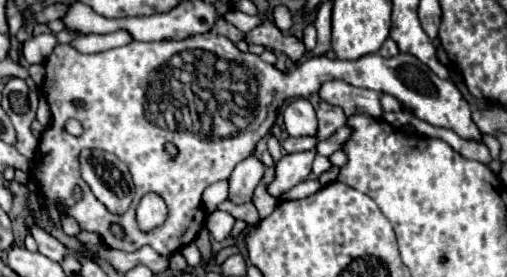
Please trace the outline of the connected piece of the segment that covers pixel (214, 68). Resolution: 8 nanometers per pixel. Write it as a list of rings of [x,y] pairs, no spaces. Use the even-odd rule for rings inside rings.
[[[210,32],[208,36],[192,36],[192,40],[164,40],[164,42],[130,42],[120,48],[112,48],[100,54],[80,54],[70,44],[56,46],[52,54],[48,56],[46,64],[46,100],[50,104],[52,112],[52,124],[48,130],[44,130],[40,138],[40,156],[30,172],[32,180],[38,182],[40,194],[48,204],[50,218],[56,226],[60,226],[58,220],[58,206],[56,202],[62,202],[72,196],[74,188],[80,186],[82,198],[64,210],[64,214],[72,216],[82,230],[90,230],[102,236],[102,240],[116,250],[134,252],[142,246],[152,246],[156,252],[168,256],[182,248],[182,236],[184,232],[198,232],[206,222],[206,212],[202,208],[202,192],[214,182],[226,180],[234,166],[244,160],[244,156],[250,156],[262,136],[270,132],[274,126],[280,108],[288,98],[306,98],[314,92],[318,92],[320,84],[326,80],[344,80],[358,88],[370,88],[376,92],[390,94],[398,98],[408,110],[412,110],[420,120],[426,120],[432,126],[450,128],[462,138],[474,138],[480,140],[480,130],[476,124],[472,124],[470,118],[470,104],[464,100],[460,90],[450,80],[440,80],[426,64],[422,64],[416,56],[400,52],[394,58],[382,58],[380,54],[362,56],[360,60],[338,60],[328,56],[310,56],[302,64],[298,64],[292,72],[282,72],[272,64],[266,64],[260,60],[260,56],[254,56],[250,52],[242,54],[226,36]],[[208,92],[214,98],[216,110],[208,116]],[[68,118],[76,118],[84,126],[84,134],[80,138],[66,134],[64,122]],[[166,142],[174,142],[178,146],[178,156],[174,162],[168,162],[168,154],[162,150]],[[82,148],[102,148],[106,152],[116,154],[122,162],[128,162],[128,168],[134,178],[136,196],[132,200],[132,208],[124,216],[110,214],[90,192],[89,186],[80,176],[80,164],[78,152]],[[148,192],[156,192],[164,196],[164,200],[170,200],[170,218],[150,230],[142,232],[136,222],[136,206],[140,198]],[[110,224],[120,224],[124,230],[124,238],[116,238],[112,232],[106,232]]]

